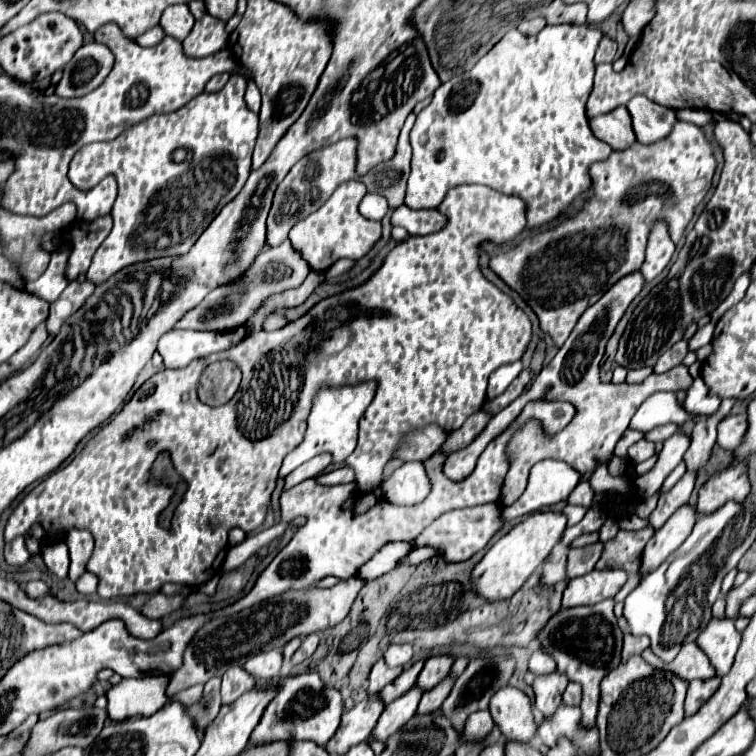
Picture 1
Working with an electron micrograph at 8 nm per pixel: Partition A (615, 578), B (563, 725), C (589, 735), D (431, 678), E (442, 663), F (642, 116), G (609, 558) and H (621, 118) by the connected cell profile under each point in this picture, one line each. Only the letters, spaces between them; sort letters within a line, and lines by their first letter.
A
B C
D E
F
G
H

